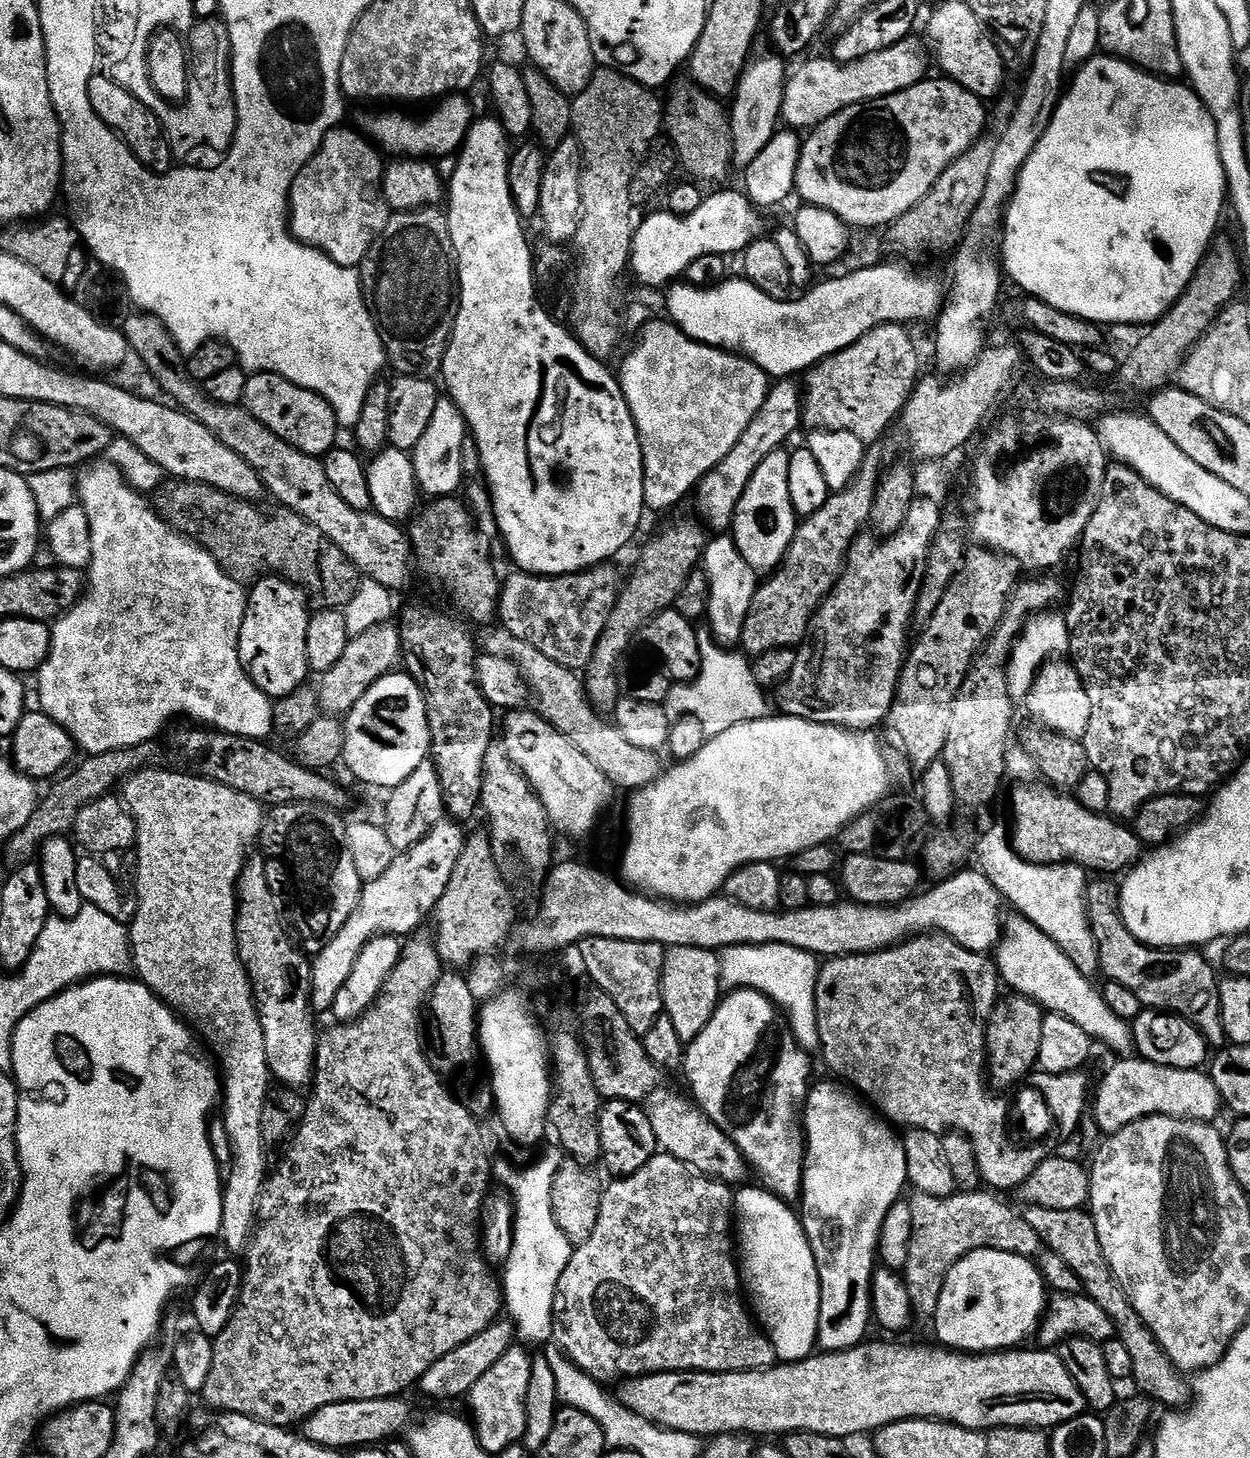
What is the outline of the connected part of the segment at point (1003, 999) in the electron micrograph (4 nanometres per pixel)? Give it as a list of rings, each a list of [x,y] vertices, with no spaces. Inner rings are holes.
[[[1004,994],[996,1001],[996,1008],[986,1021],[984,1047],[986,1049],[986,1076],[996,1090],[1008,1088],[1025,1079],[1039,1065],[1042,1050],[1042,1022],[1046,1013],[1030,998]]]

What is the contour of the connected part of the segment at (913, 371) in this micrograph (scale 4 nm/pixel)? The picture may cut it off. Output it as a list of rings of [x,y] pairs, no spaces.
[[[879,324],[874,330],[858,338],[858,342],[821,360],[815,368],[808,369],[802,380],[803,423],[812,430],[848,431],[865,442],[878,439],[891,424],[893,427],[921,375],[920,356],[916,353],[916,344],[908,331],[903,324]]]

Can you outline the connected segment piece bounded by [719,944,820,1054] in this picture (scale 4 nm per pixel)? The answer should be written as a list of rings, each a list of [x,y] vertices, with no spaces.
[[[743,944],[719,953],[720,983],[725,989],[752,988],[776,1003],[784,1013],[788,1027],[805,1052],[819,1049],[818,1014],[816,1013],[817,957],[785,944]]]

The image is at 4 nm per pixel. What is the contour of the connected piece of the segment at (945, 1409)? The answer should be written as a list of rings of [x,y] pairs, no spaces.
[[[863,1342],[855,1348],[840,1352],[823,1352],[808,1356],[804,1360],[780,1362],[771,1368],[759,1368],[753,1372],[655,1372],[649,1376],[633,1376],[625,1379],[619,1385],[618,1398],[622,1406],[626,1406],[634,1414],[646,1418],[658,1428],[669,1428],[671,1432],[685,1432],[691,1436],[711,1438],[720,1436],[723,1432],[746,1432],[756,1438],[780,1438],[790,1432],[813,1432],[823,1436],[849,1438],[860,1436],[863,1432],[875,1434],[887,1424],[899,1420],[942,1420],[946,1424],[957,1424],[975,1432],[984,1432],[994,1428],[1038,1428],[1051,1430],[1060,1424],[1070,1422],[1070,1418],[1083,1416],[1086,1412],[1084,1396],[1078,1390],[1078,1382],[1070,1378],[1070,1370],[1062,1366],[1062,1358],[1052,1350],[1040,1352],[1020,1352],[1024,1350],[1005,1350],[1003,1352],[986,1352],[983,1354],[969,1354],[954,1352],[943,1346],[923,1348],[916,1344],[911,1348],[908,1344],[870,1344]]]

